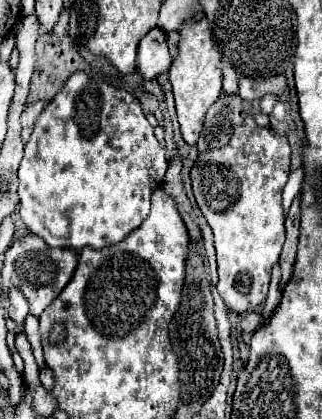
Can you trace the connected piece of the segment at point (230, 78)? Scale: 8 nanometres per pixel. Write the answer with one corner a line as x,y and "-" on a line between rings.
225,66
223,70
223,90
229,94
237,92
237,70
233,66

